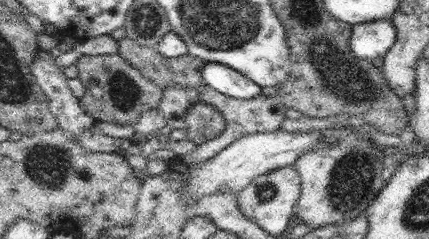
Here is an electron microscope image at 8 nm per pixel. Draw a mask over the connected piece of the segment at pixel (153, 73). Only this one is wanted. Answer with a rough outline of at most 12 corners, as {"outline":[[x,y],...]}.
{"outline":[[129,37],[117,53],[163,89],[204,83],[205,62],[191,54],[171,59]]}

